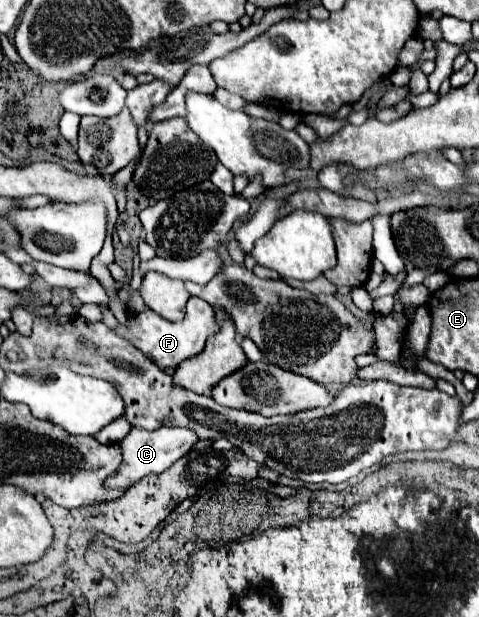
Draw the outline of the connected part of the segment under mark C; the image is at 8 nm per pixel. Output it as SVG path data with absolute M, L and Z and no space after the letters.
M133 427L125 439L119 443L121 447L121 455L123 461L119 465L119 469L109 475L105 479L105 487L107 489L129 489L131 485L135 485L137 481L141 481L147 475L159 475L165 469L169 469L179 457L183 457L185 453L191 451L191 447L195 445L195 433L191 433L191 429L181 427L159 427L155 431L147 431L147 429L139 429Z

